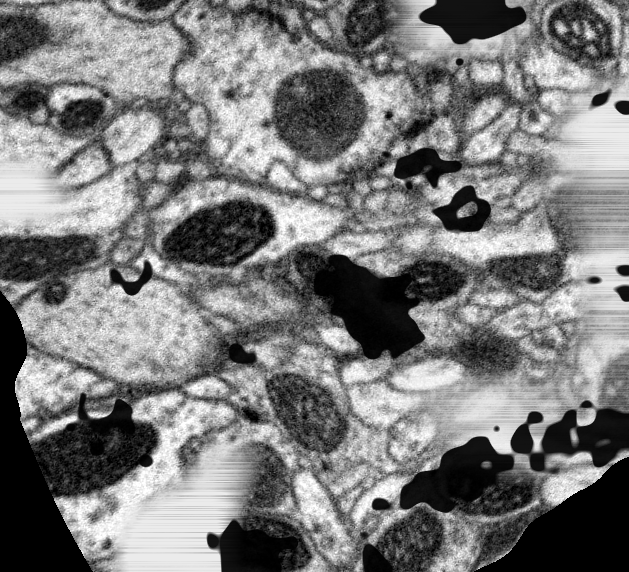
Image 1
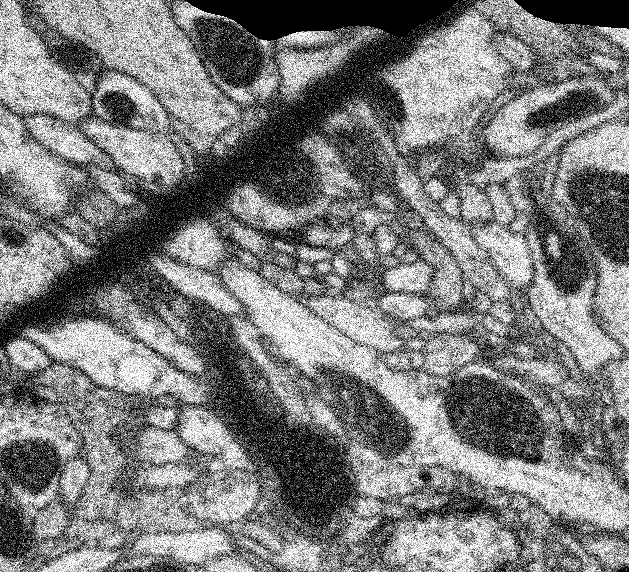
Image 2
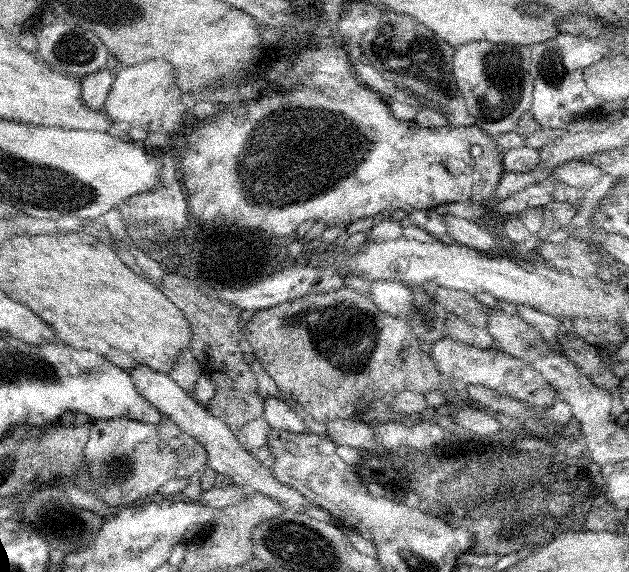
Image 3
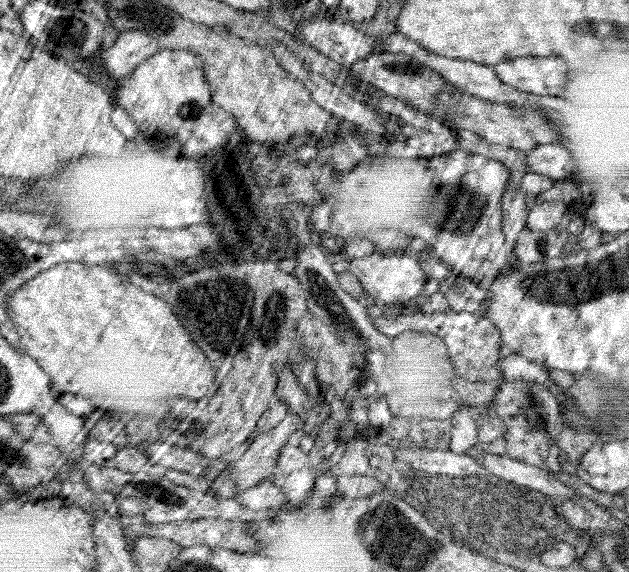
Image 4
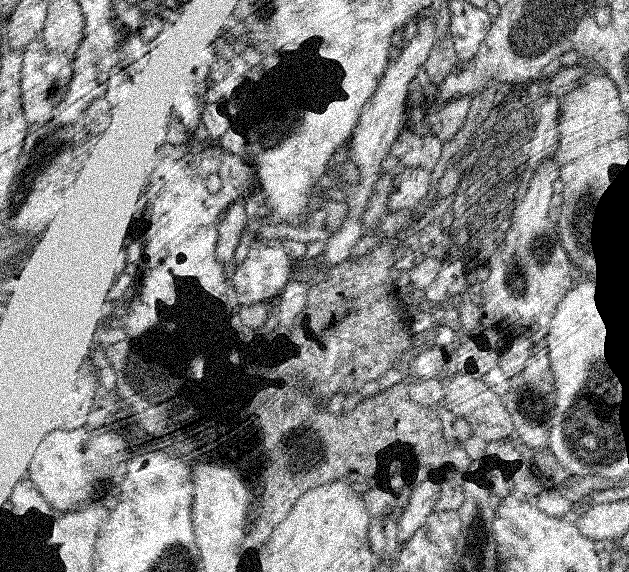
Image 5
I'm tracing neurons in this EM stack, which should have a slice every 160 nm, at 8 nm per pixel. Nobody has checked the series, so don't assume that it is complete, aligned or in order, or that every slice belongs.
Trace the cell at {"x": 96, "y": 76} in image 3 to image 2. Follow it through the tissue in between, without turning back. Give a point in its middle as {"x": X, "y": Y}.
{"x": 62, "y": 138}

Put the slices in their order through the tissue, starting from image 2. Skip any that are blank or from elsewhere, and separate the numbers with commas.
2, 1, 3, 5, 4

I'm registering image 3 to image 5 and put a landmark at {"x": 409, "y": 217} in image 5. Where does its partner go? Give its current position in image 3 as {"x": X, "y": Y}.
{"x": 478, "y": 395}

